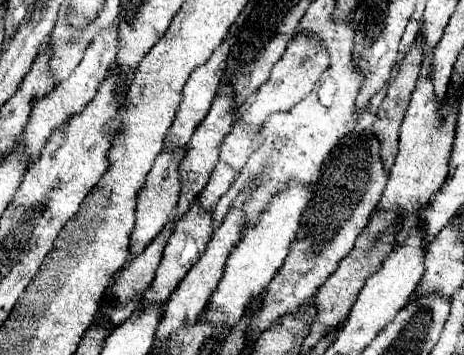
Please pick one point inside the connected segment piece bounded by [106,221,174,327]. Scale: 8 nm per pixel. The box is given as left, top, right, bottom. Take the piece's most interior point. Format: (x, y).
(137, 275)

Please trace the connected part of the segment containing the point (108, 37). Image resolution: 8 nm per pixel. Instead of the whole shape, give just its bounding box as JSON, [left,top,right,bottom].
[24,25,118,161]

